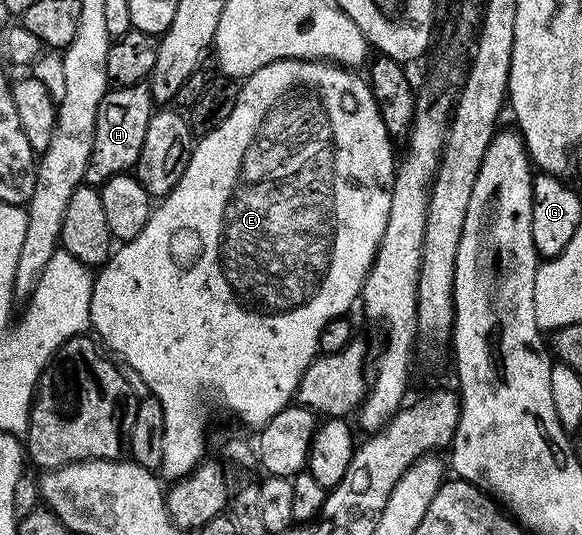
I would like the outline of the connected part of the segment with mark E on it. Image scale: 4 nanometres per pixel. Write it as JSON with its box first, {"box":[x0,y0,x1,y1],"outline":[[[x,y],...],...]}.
{"box":[89,59,395,481],"outline":[[[284,59],[283,61],[275,61],[274,63],[263,65],[263,69],[259,69],[254,75],[248,76],[248,78],[241,83],[239,101],[235,105],[235,109],[231,109],[231,117],[227,117],[227,121],[223,121],[223,125],[219,125],[214,131],[204,132],[204,134],[196,140],[193,152],[191,153],[191,161],[187,165],[187,169],[183,169],[183,177],[179,177],[179,185],[175,185],[175,189],[171,189],[171,193],[164,196],[164,198],[158,202],[161,203],[158,207],[156,204],[156,206],[150,210],[147,225],[143,225],[143,233],[139,233],[139,237],[122,242],[120,246],[110,254],[104,267],[96,272],[93,280],[93,292],[91,293],[91,313],[89,314],[92,330],[94,332],[97,330],[98,336],[96,335],[96,338],[100,340],[124,366],[135,369],[135,373],[139,373],[139,377],[143,377],[144,384],[147,385],[149,394],[157,398],[159,405],[163,405],[163,453],[161,454],[161,466],[159,471],[166,480],[168,480],[167,478],[169,478],[169,481],[182,479],[184,475],[192,473],[192,471],[196,469],[198,463],[206,458],[205,426],[209,423],[209,407],[205,402],[207,402],[212,395],[214,395],[231,414],[238,415],[247,426],[253,427],[253,429],[260,429],[263,425],[267,425],[267,421],[271,421],[271,417],[275,417],[275,413],[279,413],[283,408],[290,406],[290,404],[294,402],[299,381],[303,377],[303,373],[307,373],[307,365],[311,365],[311,361],[317,358],[319,354],[320,333],[322,333],[324,326],[327,325],[328,322],[331,322],[332,319],[348,316],[350,314],[349,310],[355,307],[355,304],[361,298],[361,286],[365,283],[365,278],[371,269],[375,253],[379,249],[379,241],[387,229],[387,217],[394,214],[395,211],[394,207],[391,205],[393,180],[395,178],[395,158],[393,159],[393,147],[395,147],[395,143],[394,140],[389,137],[387,125],[383,125],[383,117],[375,105],[375,97],[371,93],[368,82],[366,82],[362,76],[360,79],[357,74],[358,72],[356,70],[320,59]]]}

